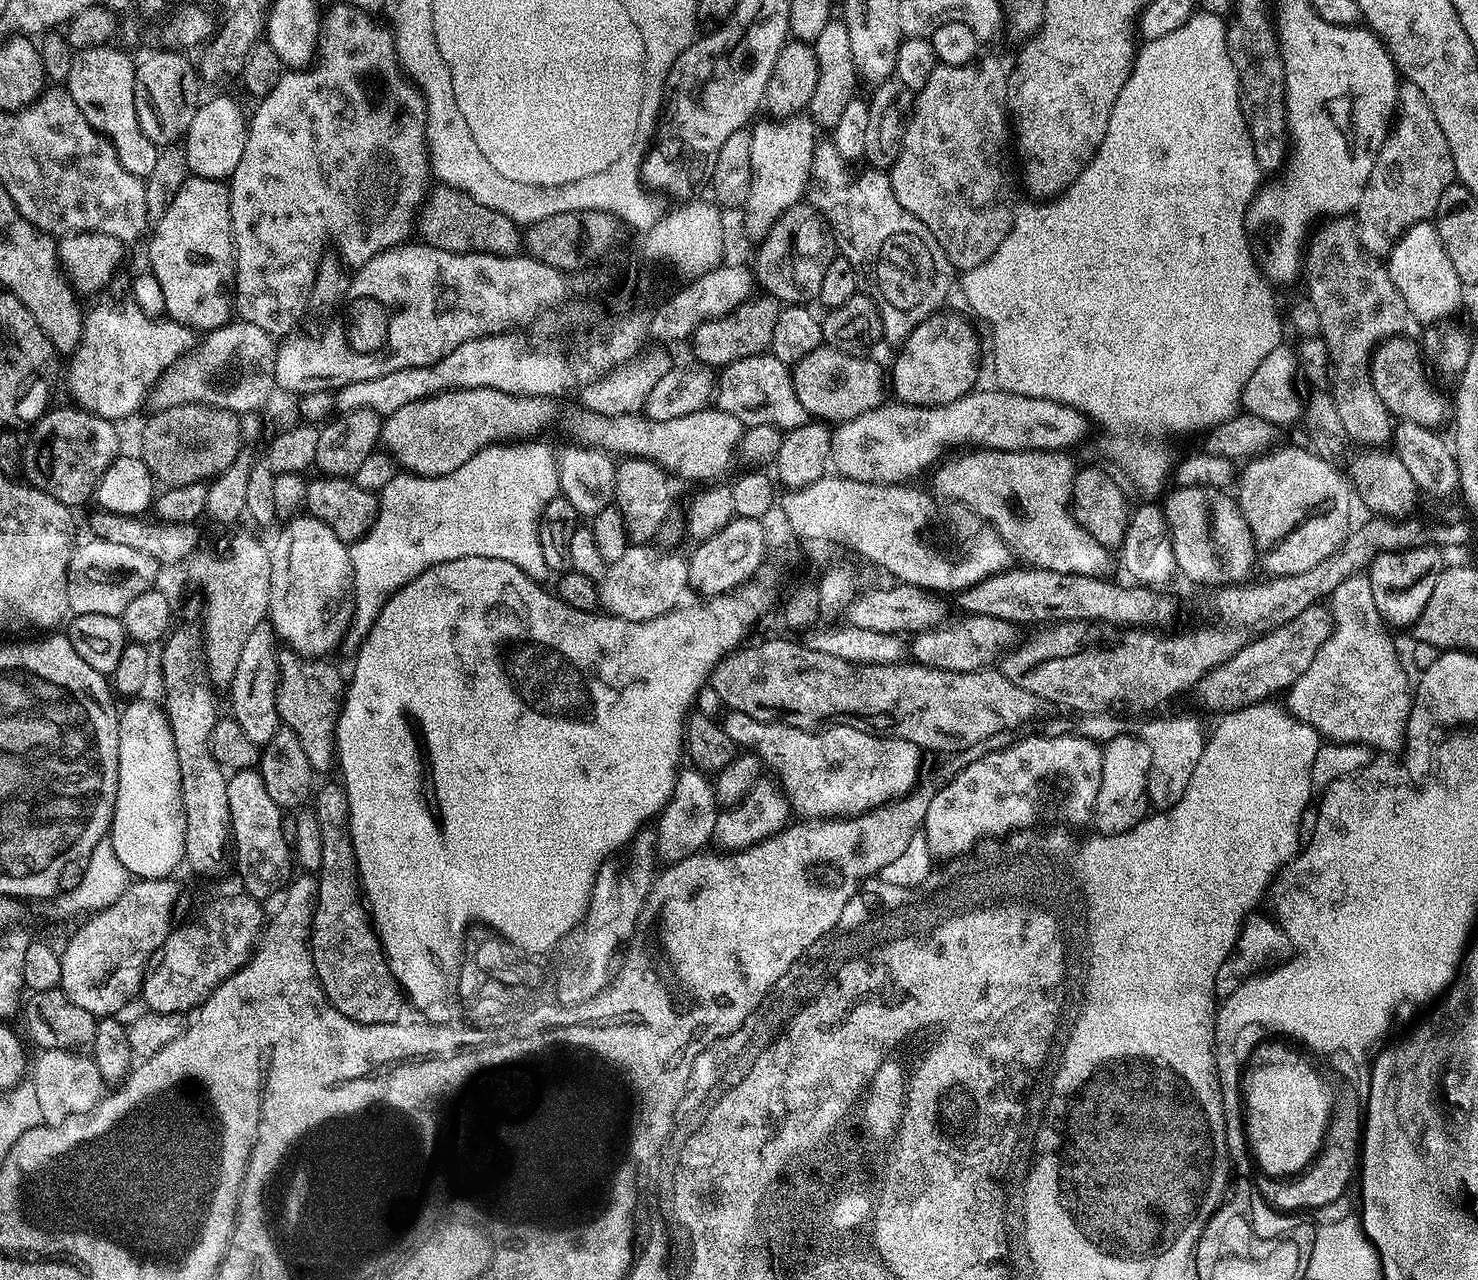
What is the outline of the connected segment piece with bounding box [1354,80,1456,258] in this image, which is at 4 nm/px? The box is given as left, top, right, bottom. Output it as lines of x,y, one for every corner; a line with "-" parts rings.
1404,80
1396,90
1396,110
1388,136
1378,150
1354,213
1361,247
1373,258
1387,257
1409,228
1435,217
1442,194
1455,180
1454,158
1438,118
1434,118
1422,90
1414,82

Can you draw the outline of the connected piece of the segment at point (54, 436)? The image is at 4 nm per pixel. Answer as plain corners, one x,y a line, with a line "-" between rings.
77,407
56,408
44,413
31,429
32,437
24,444
23,475
29,485
41,488
69,506
93,499
102,474
121,455
117,425
101,416
93,416

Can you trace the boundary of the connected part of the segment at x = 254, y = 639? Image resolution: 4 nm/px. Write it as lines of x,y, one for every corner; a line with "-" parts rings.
265,618
254,626
250,638
242,642
242,654
238,658
238,670
234,670
234,678
230,685
232,692
231,719
242,726
242,731
250,742
265,745
274,738
274,734
282,727
282,721
276,705
276,684
280,680
280,667
276,661
278,655
278,637
272,628
271,620

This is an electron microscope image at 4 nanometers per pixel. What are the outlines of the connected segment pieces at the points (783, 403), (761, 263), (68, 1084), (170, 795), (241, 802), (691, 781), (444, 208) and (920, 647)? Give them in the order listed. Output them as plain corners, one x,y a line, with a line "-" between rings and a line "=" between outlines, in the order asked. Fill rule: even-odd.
771,354
742,358
719,369
714,404
726,414
734,414
740,424
750,428
772,424
775,428
787,430
807,424
810,420
802,402
798,402
798,394
794,394
789,365
=
801,202
786,209
757,248
754,278
767,295
784,306
804,306
819,297
822,277
834,255
834,237
828,221
811,204
=
53,1048
41,1051
39,1055
36,1065
33,1068
31,1065
30,1079
38,1094
41,1121
48,1126
59,1126
73,1118
83,1118
94,1111
105,1095
106,1086
91,1055
63,1052
=
136,698
123,705
118,738
118,794
112,815
110,839
129,877
162,880
185,863
186,818
168,716
159,703
=
256,768
232,772
228,776
226,798
230,802
232,844
234,845
234,872
240,875
240,884
247,895
267,902
272,895
283,893
293,879
293,849
282,838
282,818
285,813
270,798
266,782
262,782
=
691,766
685,767
676,777
676,786
668,800
668,805
655,821
655,855
659,859
661,856
668,863
665,865
675,866
680,860
707,849
704,847
712,840
717,815
718,805
713,781
705,773
697,772
=
436,186
427,193
418,212
418,236
423,243
447,252
481,252
514,256
522,248
522,232
513,220
456,188
-
424,208
424,209
423,209
-
420,232
420,236
419,236
=
967,614
959,618
961,620
949,619
934,628
913,635
910,640
911,659
928,668
947,672
980,672
983,668
992,668
997,661
1007,656
1021,639
1021,629
1002,618

